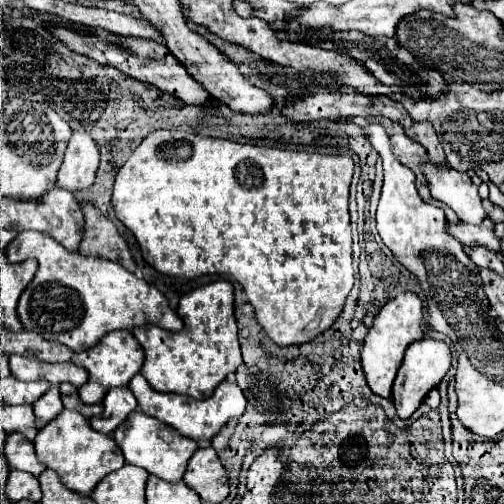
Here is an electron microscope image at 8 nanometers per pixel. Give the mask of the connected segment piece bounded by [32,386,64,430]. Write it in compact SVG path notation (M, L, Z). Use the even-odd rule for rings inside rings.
M50 386L50 390L32 404L34 414L36 414L36 428L44 428L48 422L52 422L62 410L62 400L60 400L60 390L58 386Z

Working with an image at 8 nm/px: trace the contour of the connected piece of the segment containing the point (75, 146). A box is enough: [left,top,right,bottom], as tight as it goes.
[58,132,100,192]

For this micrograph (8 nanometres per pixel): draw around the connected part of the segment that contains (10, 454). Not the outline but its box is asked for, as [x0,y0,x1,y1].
[4,434,46,478]

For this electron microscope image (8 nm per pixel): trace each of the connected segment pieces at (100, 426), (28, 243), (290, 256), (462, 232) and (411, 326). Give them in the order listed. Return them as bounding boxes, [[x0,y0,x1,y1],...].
[[90,388,138,434],[6,232,184,352],[112,130,354,346],[448,218,500,252],[362,292,424,398]]

